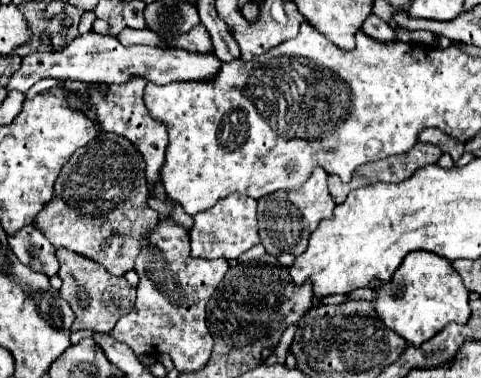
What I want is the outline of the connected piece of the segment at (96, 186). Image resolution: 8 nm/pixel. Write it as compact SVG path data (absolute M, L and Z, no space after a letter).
M102 132L92 142L88 142L88 146L76 150L76 154L66 162L56 180L52 200L48 202L48 206L44 206L44 210L40 210L32 226L38 228L54 248L74 250L76 254L104 266L110 274L122 276L124 272L132 270L132 262L136 260L136 252L140 252L144 234L152 224L158 222L158 212L144 204L148 196L150 194L144 178L144 160L140 158L138 150L126 138Z

